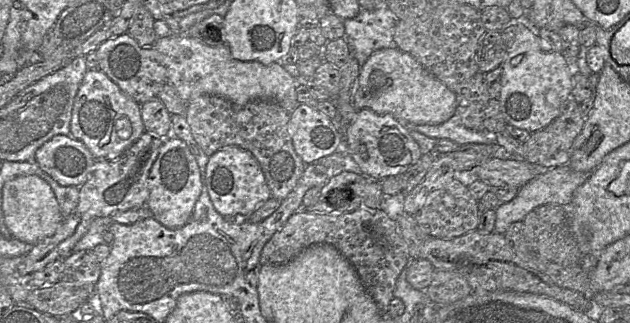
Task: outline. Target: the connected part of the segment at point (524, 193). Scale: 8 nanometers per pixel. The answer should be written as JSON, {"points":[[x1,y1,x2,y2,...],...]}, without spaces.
{"points":[[568,164,551,168,544,173,539,173,519,189,514,199,505,204,500,204,500,206,495,209,496,222,494,231,504,234,512,223,523,221,529,212,541,205,558,204,569,207,574,192,586,181,589,174,590,173,575,171]]}

